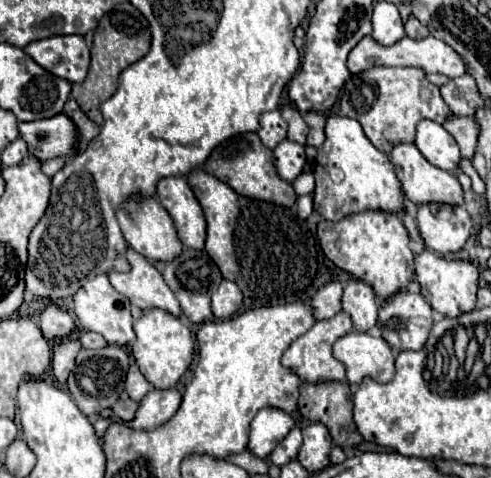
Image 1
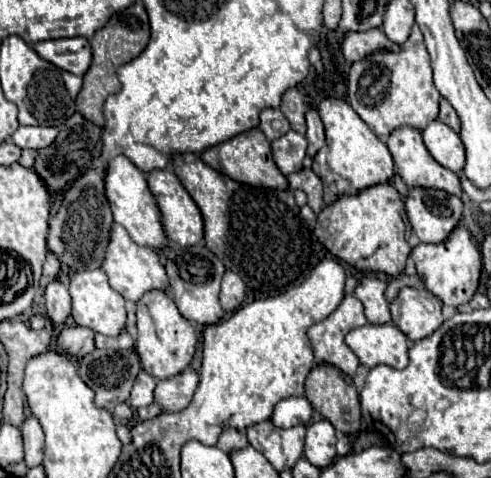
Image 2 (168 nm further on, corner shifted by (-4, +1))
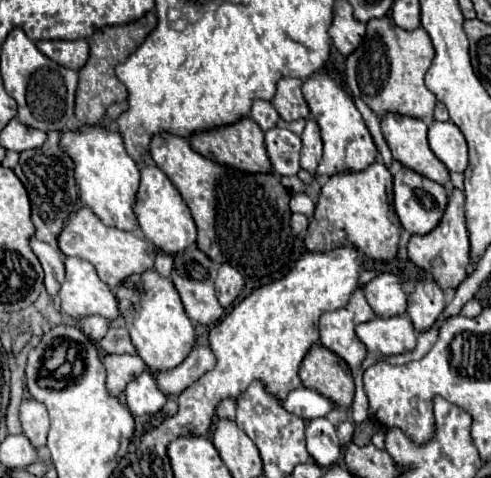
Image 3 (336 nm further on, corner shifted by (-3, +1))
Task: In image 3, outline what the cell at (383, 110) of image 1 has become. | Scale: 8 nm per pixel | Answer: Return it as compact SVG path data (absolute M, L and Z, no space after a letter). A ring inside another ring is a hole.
M390 17L372 19L368 25L366 37L360 47L346 59L346 85L354 97L364 99L364 103L378 115L398 113L416 119L430 119L436 97L424 85L424 75L432 63L434 49L428 33L418 27L414 31L402 31L394 27ZM390 57L390 67L388 67Z

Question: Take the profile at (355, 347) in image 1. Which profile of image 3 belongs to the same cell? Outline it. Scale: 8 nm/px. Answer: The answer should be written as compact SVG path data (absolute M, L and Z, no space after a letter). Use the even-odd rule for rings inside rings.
M406 315L390 319L376 317L368 323L358 325L356 335L370 353L378 351L382 355L400 355L412 351L416 345L416 331Z

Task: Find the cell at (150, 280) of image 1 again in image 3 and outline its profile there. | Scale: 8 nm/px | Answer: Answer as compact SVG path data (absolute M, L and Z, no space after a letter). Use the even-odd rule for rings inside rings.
M82 207L68 221L68 225L62 229L62 233L58 237L58 245L60 245L60 251L64 255L80 257L84 261L90 261L96 267L100 279L112 289L122 285L130 275L142 275L144 271L154 269L154 249L152 249L150 241L146 241L138 233L120 231L116 227L104 225L94 215L94 211L88 209L88 207Z

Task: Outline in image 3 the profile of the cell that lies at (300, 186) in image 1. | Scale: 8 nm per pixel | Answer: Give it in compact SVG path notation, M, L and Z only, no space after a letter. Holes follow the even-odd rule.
M296 193L296 195L292 195L292 199L290 199L290 209L292 209L294 213L304 213L304 215L312 217L312 213L314 213L314 203L312 203L312 199L310 199L306 193Z

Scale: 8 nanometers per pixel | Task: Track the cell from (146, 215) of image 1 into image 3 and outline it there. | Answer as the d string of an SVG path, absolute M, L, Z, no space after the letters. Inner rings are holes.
M82 125L78 131L66 131L62 135L62 147L76 163L76 181L80 199L106 223L122 231L138 231L138 219L134 213L136 193L140 185L140 169L126 153L118 131Z

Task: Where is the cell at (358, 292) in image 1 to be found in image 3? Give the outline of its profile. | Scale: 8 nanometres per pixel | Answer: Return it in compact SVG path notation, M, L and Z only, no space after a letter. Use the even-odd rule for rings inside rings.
M394 273L376 275L364 287L364 295L372 311L382 319L406 313L406 293L402 291L402 279Z

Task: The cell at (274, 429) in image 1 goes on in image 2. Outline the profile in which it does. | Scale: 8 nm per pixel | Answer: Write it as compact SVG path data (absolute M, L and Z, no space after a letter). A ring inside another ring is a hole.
M289 397L277 403L271 421L275 427L295 427L299 423L303 423L301 419L305 419L305 423L313 417L315 409L313 405L307 401L307 397Z

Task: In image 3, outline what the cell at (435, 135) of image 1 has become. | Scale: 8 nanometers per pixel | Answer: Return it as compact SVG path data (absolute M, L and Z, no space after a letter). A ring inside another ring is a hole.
M434 121L428 127L428 143L432 153L448 167L448 171L462 173L468 167L466 139L454 123Z

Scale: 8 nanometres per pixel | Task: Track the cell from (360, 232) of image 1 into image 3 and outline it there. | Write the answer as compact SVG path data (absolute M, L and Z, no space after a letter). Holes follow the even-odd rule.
M380 161L358 173L332 175L320 191L314 217L306 231L306 247L310 251L354 247L374 261L396 259L402 227L392 213L392 195L392 175Z

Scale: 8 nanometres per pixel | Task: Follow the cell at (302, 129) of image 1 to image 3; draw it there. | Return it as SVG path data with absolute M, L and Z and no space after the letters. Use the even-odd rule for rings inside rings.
M282 77L278 81L278 91L272 99L274 109L284 121L296 121L300 117L308 117L310 109L302 95L302 79L294 77Z

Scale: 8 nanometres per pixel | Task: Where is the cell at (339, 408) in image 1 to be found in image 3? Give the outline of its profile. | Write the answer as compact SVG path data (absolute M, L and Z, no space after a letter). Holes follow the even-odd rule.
M314 345L300 365L304 387L318 391L338 409L350 409L354 401L354 379L348 365L330 349Z

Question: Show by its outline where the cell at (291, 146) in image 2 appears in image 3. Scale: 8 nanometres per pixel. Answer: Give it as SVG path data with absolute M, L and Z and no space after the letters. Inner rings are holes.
M274 127L266 131L266 149L276 173L296 175L300 171L302 139L290 129Z

